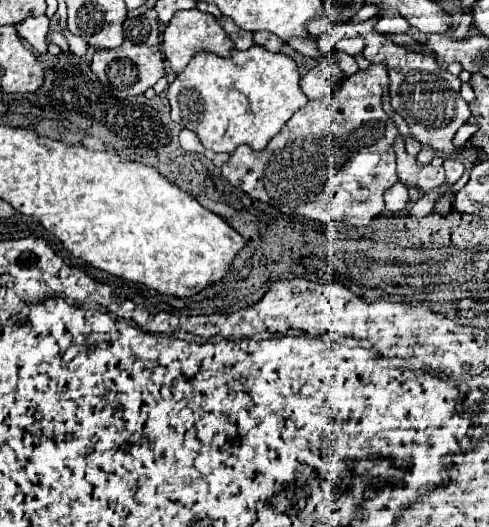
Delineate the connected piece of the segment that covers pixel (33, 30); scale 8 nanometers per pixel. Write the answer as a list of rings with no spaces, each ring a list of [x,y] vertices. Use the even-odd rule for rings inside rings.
[[[37,16],[37,18],[27,18],[21,24],[17,24],[17,32],[21,38],[25,38],[39,54],[47,54],[48,46],[45,44],[45,34],[49,32],[49,18],[47,16]]]

